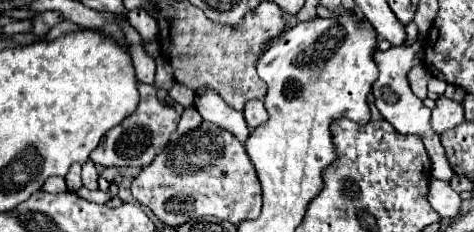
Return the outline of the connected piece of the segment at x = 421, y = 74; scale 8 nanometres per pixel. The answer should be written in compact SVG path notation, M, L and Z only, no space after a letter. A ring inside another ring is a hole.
M415 65L415 67L407 73L407 79L409 79L411 91L413 91L419 99L425 99L425 97L427 97L427 81L431 79L431 71L427 71L425 65Z

